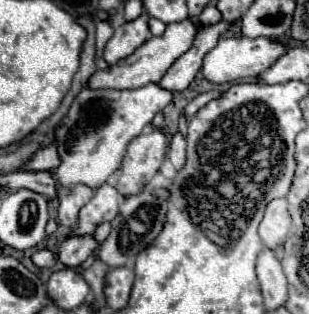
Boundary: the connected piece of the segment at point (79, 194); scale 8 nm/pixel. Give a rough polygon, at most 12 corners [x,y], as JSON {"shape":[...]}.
{"shape":[[83,184],[59,200],[59,222],[71,228],[93,190]]}

